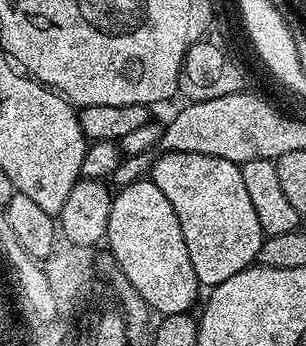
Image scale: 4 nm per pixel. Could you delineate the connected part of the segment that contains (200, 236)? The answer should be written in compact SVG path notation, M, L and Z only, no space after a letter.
M164 152L159 156L161 158L157 157L152 163L150 181L162 188L162 196L166 196L174 207L174 216L178 216L178 224L186 240L186 252L190 252L190 264L194 264L194 276L201 287L211 288L222 284L230 280L230 276L253 265L266 236L258 224L254 204L250 204L246 184L242 184L239 165L218 156L202 156L194 152Z

